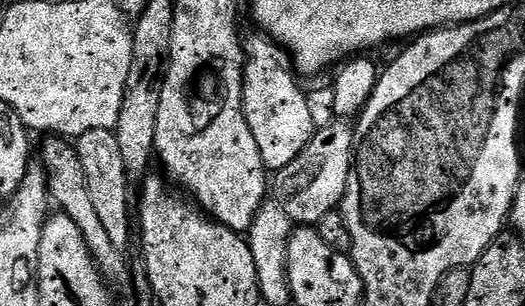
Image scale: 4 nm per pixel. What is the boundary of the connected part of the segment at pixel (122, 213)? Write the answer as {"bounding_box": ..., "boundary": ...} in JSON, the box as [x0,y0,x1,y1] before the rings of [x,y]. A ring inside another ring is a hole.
{"bounding_box":[75,130,131,249],"boundary":[[[91,130],[75,140],[79,154],[79,162],[83,162],[83,175],[87,177],[87,191],[91,194],[91,203],[107,229],[111,242],[119,249],[128,249],[129,216],[131,220],[131,204],[129,208],[129,184],[131,178],[127,174],[127,166],[123,166],[123,153],[119,150],[119,138],[112,130]]]}

